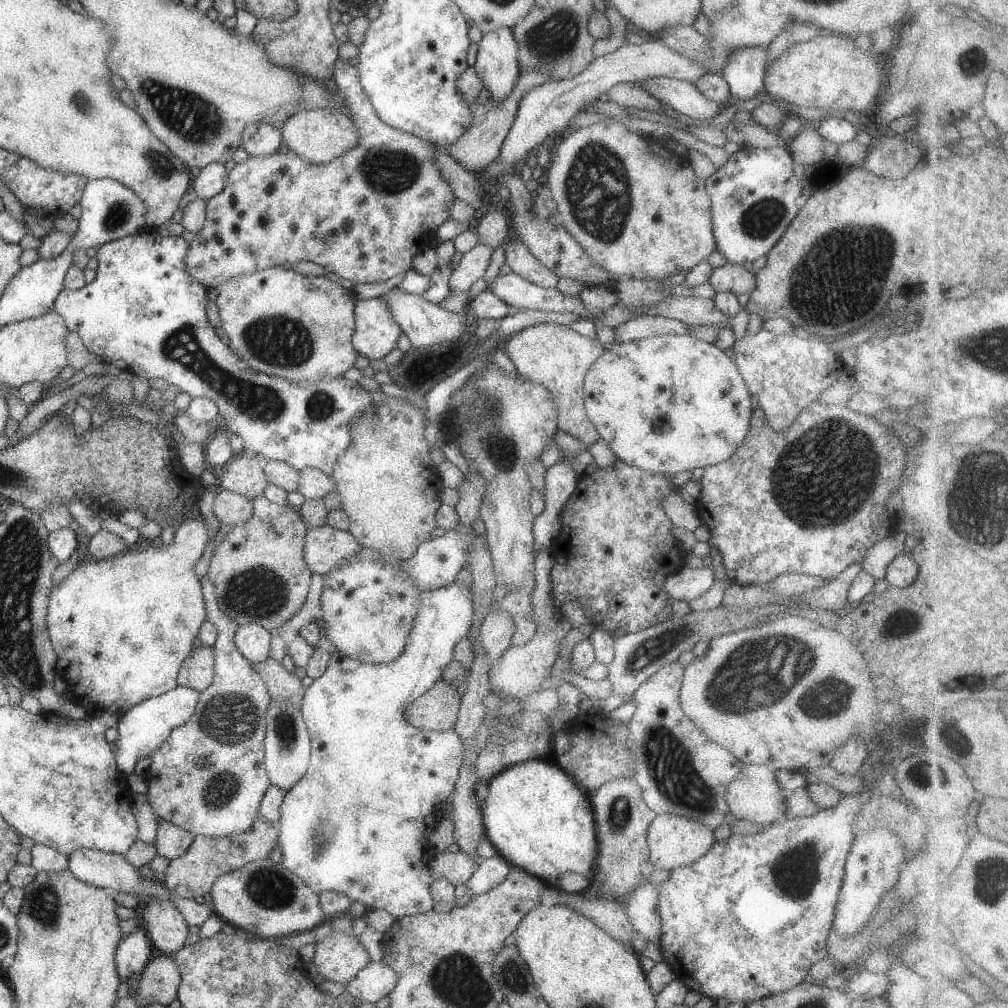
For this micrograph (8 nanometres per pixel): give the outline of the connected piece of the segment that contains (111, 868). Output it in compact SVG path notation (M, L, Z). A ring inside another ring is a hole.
M78 848L68 854L68 869L84 883L95 885L99 888L108 888L111 893L121 892L132 895L151 894L150 896L159 896L161 884L157 881L146 881L138 875L137 869L131 866L123 855L115 853L106 853L88 848Z

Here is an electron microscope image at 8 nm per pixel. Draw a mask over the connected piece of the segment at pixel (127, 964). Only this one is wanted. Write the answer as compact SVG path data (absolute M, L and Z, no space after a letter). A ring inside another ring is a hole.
M143 927L125 935L115 949L114 961L120 982L128 984L131 974L139 974L148 963L152 942Z

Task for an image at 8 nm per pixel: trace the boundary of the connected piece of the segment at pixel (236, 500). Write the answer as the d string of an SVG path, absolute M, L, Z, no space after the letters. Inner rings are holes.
M217 489L212 512L219 524L240 525L252 515L252 499L234 492Z

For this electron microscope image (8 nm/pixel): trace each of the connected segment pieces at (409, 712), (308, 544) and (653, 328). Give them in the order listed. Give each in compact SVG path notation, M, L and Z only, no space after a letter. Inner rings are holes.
M443 678L435 682L404 708L404 719L422 731L453 730L460 698L456 697L451 683Z
M327 524L307 527L303 560L312 573L324 575L341 561L359 554L360 548L349 531L335 530Z
M641 314L631 317L614 327L614 343L626 343L634 340L661 335L682 335L689 326L677 319L668 319L659 315Z

